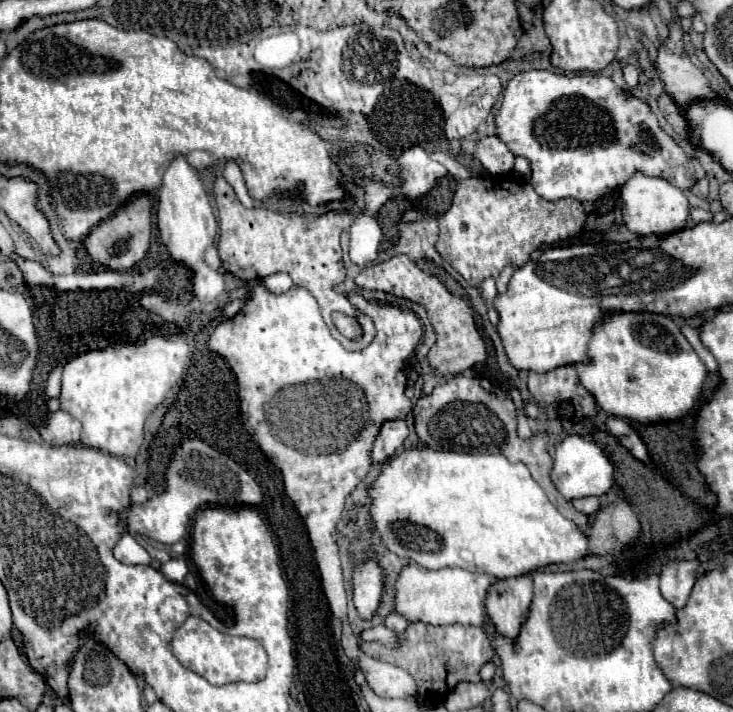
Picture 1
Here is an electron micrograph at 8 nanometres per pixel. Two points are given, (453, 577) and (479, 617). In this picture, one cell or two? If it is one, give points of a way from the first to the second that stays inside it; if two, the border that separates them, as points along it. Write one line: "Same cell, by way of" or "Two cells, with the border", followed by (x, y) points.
Same cell, by way of (470, 596)

